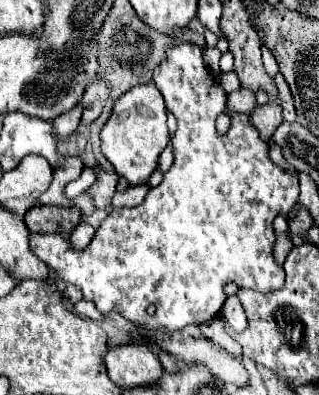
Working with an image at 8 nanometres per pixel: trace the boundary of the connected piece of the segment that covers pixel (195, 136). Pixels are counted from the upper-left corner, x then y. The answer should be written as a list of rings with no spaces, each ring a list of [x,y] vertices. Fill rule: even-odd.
[[[180,43],[176,47],[170,47],[166,51],[166,59],[154,69],[154,85],[158,87],[158,91],[162,93],[164,101],[166,101],[166,107],[168,111],[172,111],[178,119],[178,131],[176,135],[172,137],[172,147],[174,147],[174,165],[166,171],[164,175],[164,181],[158,185],[158,187],[152,187],[150,193],[146,195],[146,199],[138,205],[138,207],[132,207],[132,209],[114,209],[108,219],[96,229],[96,235],[92,237],[90,245],[86,249],[76,249],[72,247],[68,235],[64,233],[54,233],[54,235],[30,235],[30,251],[42,259],[50,271],[56,273],[58,279],[66,281],[66,283],[72,283],[76,285],[82,295],[84,295],[84,301],[92,301],[96,305],[96,309],[104,315],[108,315],[112,309],[116,309],[122,317],[126,317],[128,321],[132,323],[140,323],[148,329],[156,329],[156,327],[162,327],[164,331],[178,331],[186,325],[200,325],[200,323],[206,323],[206,321],[212,321],[222,303],[224,303],[224,287],[226,283],[236,283],[238,287],[248,287],[248,289],[254,289],[254,291],[274,291],[274,289],[280,289],[282,283],[284,283],[284,269],[282,265],[274,259],[274,245],[276,245],[276,235],[274,235],[274,229],[272,229],[272,221],[278,213],[290,213],[290,209],[298,203],[298,173],[290,173],[282,167],[278,167],[272,159],[270,159],[270,147],[266,141],[262,141],[258,137],[258,131],[248,123],[250,115],[242,115],[242,113],[236,113],[232,115],[232,127],[226,135],[220,135],[214,127],[216,123],[216,117],[220,113],[226,111],[226,93],[222,93],[222,89],[218,87],[218,81],[214,79],[214,75],[210,75],[210,71],[206,69],[204,61],[202,61],[202,49],[196,47],[196,45],[190,45],[190,43]],[[148,305],[156,305],[156,315],[148,315],[146,309]]]

